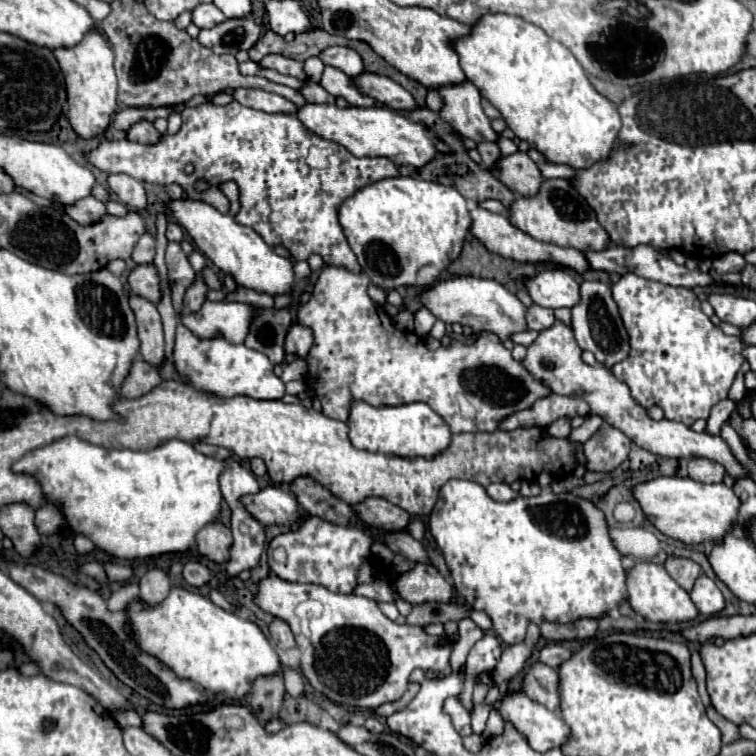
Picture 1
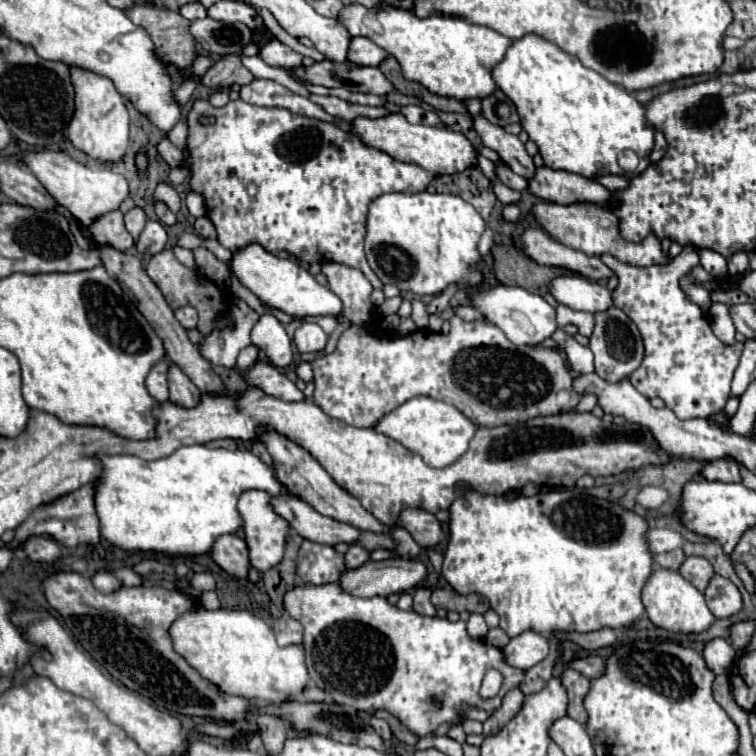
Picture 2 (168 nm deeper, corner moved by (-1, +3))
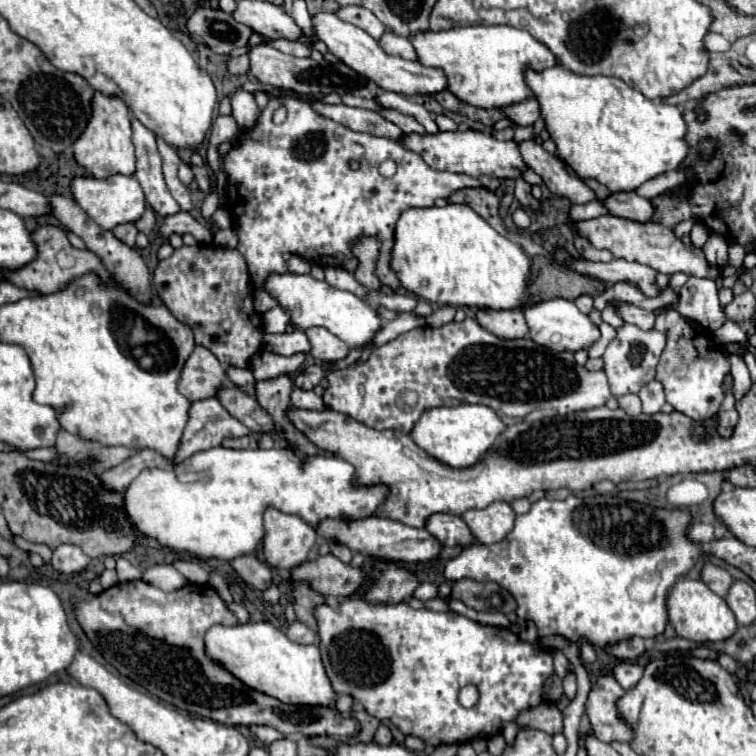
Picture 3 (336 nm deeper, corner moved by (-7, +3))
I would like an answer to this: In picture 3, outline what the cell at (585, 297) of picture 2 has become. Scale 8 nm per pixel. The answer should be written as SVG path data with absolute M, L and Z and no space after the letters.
M611 303L615 305L619 317L625 321L625 323L633 323L641 329L653 329L653 323L655 323L655 315L641 309L641 307L635 307L631 303Z

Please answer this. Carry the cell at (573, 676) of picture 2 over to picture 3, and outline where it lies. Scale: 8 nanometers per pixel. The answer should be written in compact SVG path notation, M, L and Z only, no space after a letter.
M599 675L597 685L591 685L585 713L589 715L591 729L599 741L629 743L633 739L631 729L617 717L615 701L625 693L623 687L611 675Z

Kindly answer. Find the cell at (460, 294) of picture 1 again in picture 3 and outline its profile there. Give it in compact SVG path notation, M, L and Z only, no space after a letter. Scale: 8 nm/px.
M549 299L549 301L541 301L535 305L527 305L525 307L525 321L529 327L529 339L543 345L543 347L551 347L553 351L579 351L579 349L587 349L589 345L593 345L599 339L599 329L591 325L589 315L583 315L573 301L567 299Z

